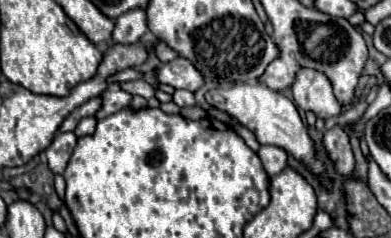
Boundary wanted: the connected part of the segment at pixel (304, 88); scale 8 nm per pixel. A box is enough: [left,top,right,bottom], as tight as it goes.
[291,69,341,119]

